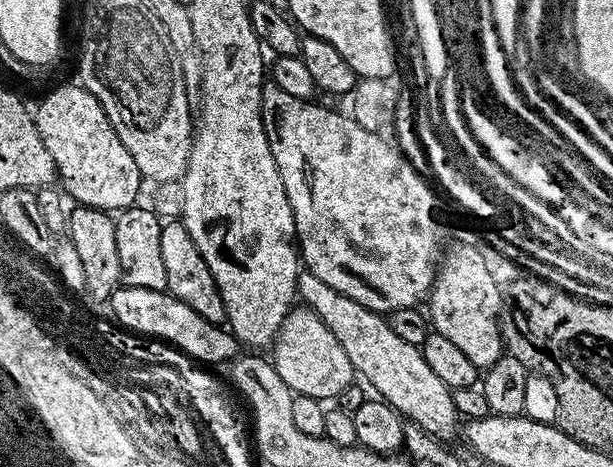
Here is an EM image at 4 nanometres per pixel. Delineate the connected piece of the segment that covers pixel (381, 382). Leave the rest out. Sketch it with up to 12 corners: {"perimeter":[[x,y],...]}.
{"perimeter":[[301,272],[353,370],[405,422],[446,438],[453,390],[381,314]]}

